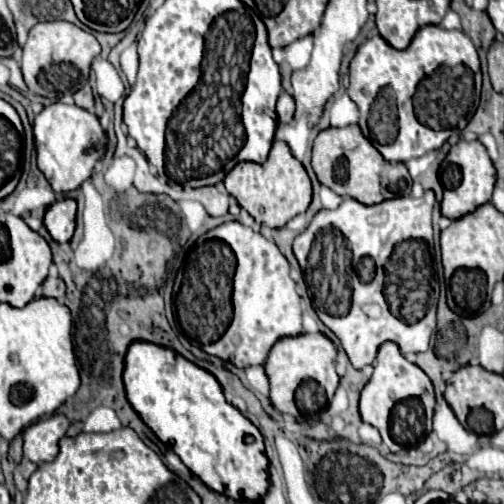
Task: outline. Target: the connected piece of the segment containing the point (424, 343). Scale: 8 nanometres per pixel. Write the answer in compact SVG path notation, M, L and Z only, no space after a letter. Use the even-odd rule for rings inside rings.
M426 191L424 197L420 199L396 197L376 205L364 205L352 197L346 197L336 209L318 211L308 229L302 231L294 241L294 255L304 271L306 285L312 293L314 309L318 317L324 321L324 325L330 327L334 335L342 341L342 347L356 369L374 363L376 351L384 341L394 341L402 353L420 353L428 349L430 338L436 331L436 305L438 305L438 281L434 279L434 259L432 259L433 208L434 191ZM380 287L384 297L382 299L378 297L376 301L374 291L380 291Z

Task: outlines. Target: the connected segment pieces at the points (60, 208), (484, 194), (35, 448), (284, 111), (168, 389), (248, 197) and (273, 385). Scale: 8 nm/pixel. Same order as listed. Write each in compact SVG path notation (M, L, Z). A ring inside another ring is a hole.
M60 199L54 201L44 215L44 225L54 241L68 243L74 233L76 221L76 201L74 199Z
M460 139L440 165L440 181L444 185L442 215L446 215L450 219L458 219L490 201L492 189L496 183L496 169L492 165L492 159L490 159L486 147L478 139L474 139L474 141Z
M54 413L48 419L40 419L24 429L24 457L32 463L52 461L58 455L58 441L66 435L70 421L62 413Z
M282 93L278 99L278 113L282 121L290 121L294 113L294 99L288 93Z
M132 341L126 357L124 357L124 389L128 401L132 403L134 411L140 419L154 431L154 435L170 447L182 463L198 475L210 489L224 493L238 501L244 497L248 501L258 501L268 491L268 459L264 455L264 439L260 431L246 419L234 405L230 405L222 393L218 379L204 371L202 367L194 365L186 357L178 355L168 347L160 347L148 341ZM244 435L254 435L254 443L244 443Z
M274 141L264 163L236 163L236 167L224 177L224 185L238 205L256 219L256 223L268 227L284 227L294 215L304 213L312 200L310 177L284 141Z
M302 333L296 337L278 339L264 367L266 367L266 375L270 377L270 399L274 407L282 413L292 413L302 419L320 413L328 405L328 401L332 399L338 387L338 373L334 369L336 347L322 333ZM302 385L306 385L306 389L300 393Z

